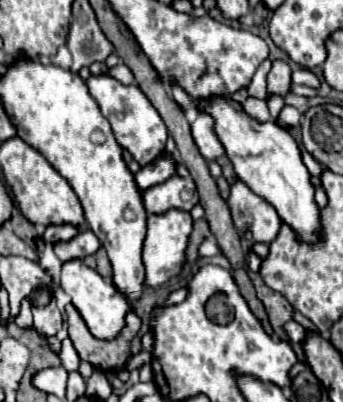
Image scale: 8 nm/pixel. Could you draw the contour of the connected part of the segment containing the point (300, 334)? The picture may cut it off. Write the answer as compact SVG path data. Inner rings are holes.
M290 320L290 322L284 326L284 330L286 330L286 334L290 336L292 342L304 342L304 340L306 340L306 330L304 330L304 326L300 326L300 324L294 322L294 320Z

